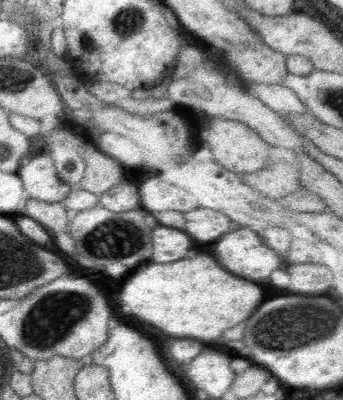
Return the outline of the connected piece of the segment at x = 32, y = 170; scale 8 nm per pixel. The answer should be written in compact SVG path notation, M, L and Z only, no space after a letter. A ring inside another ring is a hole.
M39 154L31 160L27 158L27 164L17 166L17 176L23 180L25 192L41 202L61 202L73 190L59 180L51 154Z

